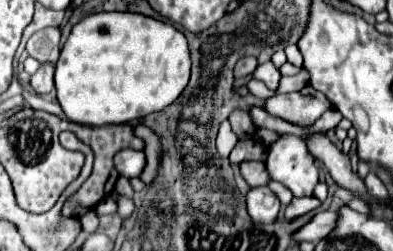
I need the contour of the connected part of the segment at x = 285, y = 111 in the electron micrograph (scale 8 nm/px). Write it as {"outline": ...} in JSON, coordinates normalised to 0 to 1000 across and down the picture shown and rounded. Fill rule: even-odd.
{"outline":[[[791,351],[791,367],[740,367],[740,375],[700,375],[674,398],[669,422],[690,462],[705,462],[751,502],[791,502],[827,438],[842,438],[837,398]]]}

